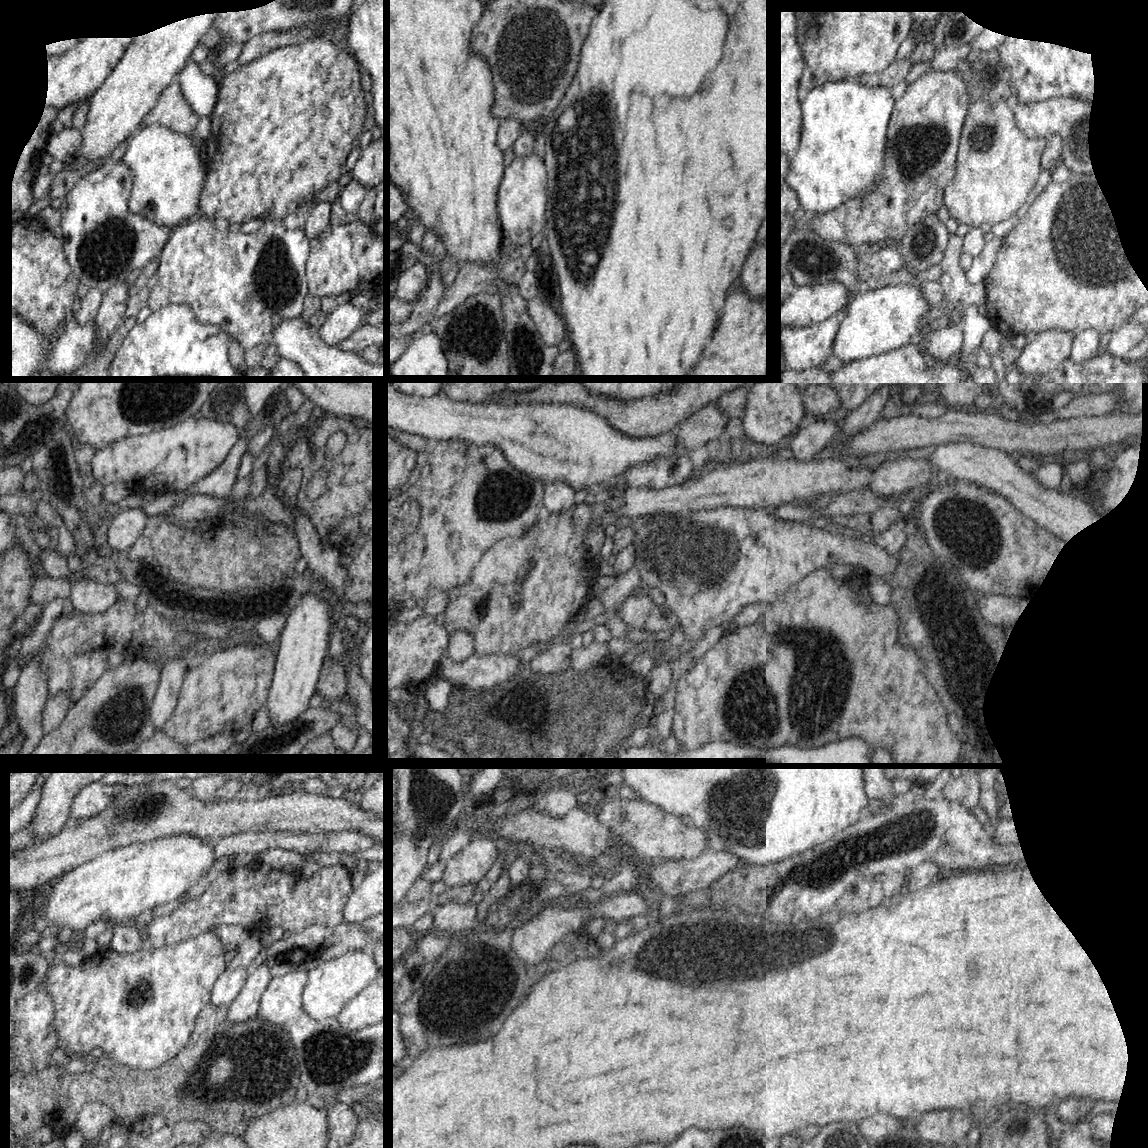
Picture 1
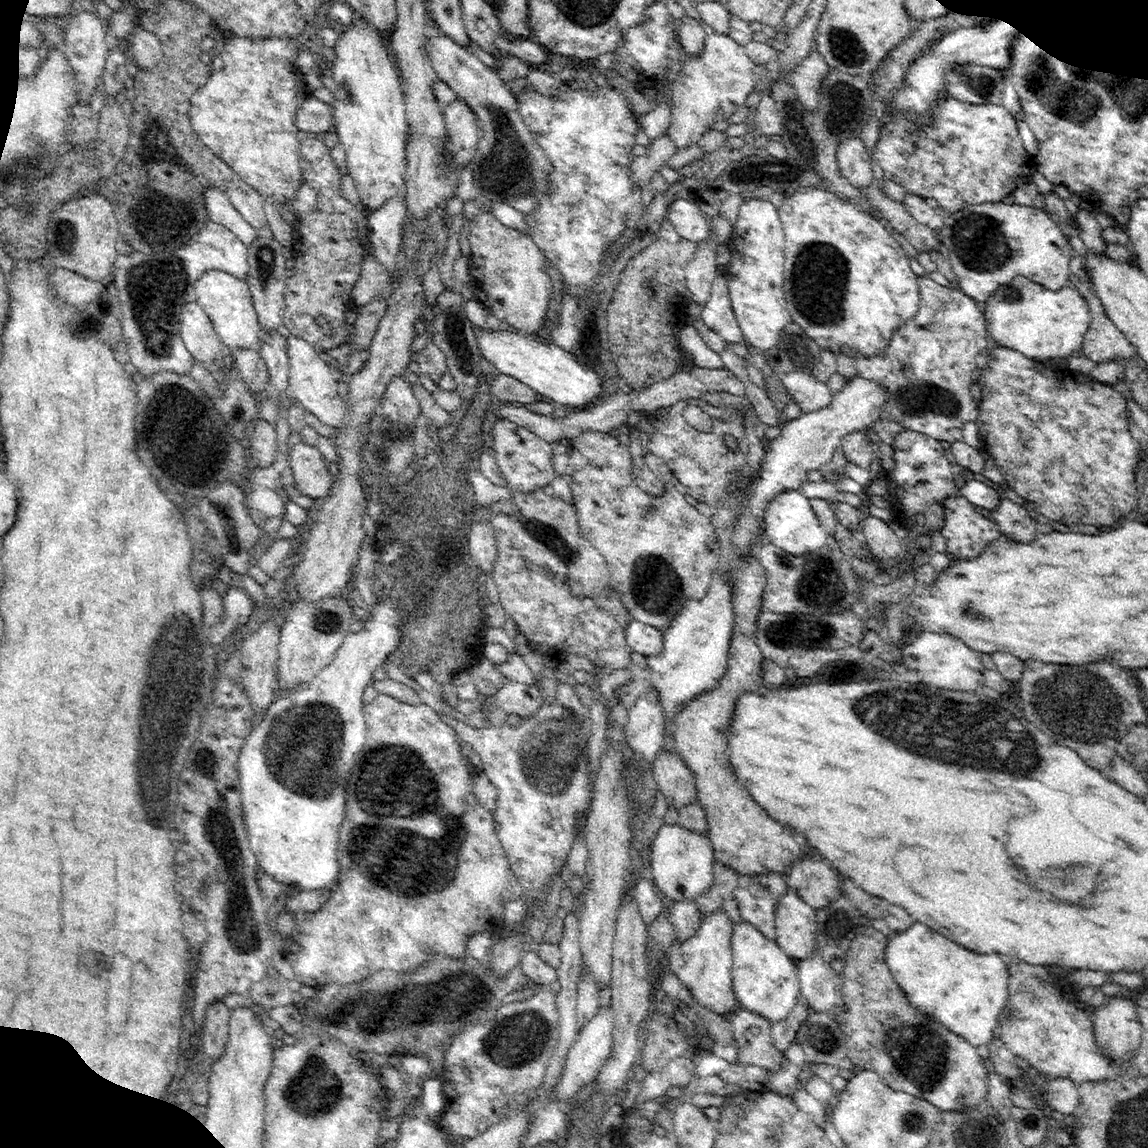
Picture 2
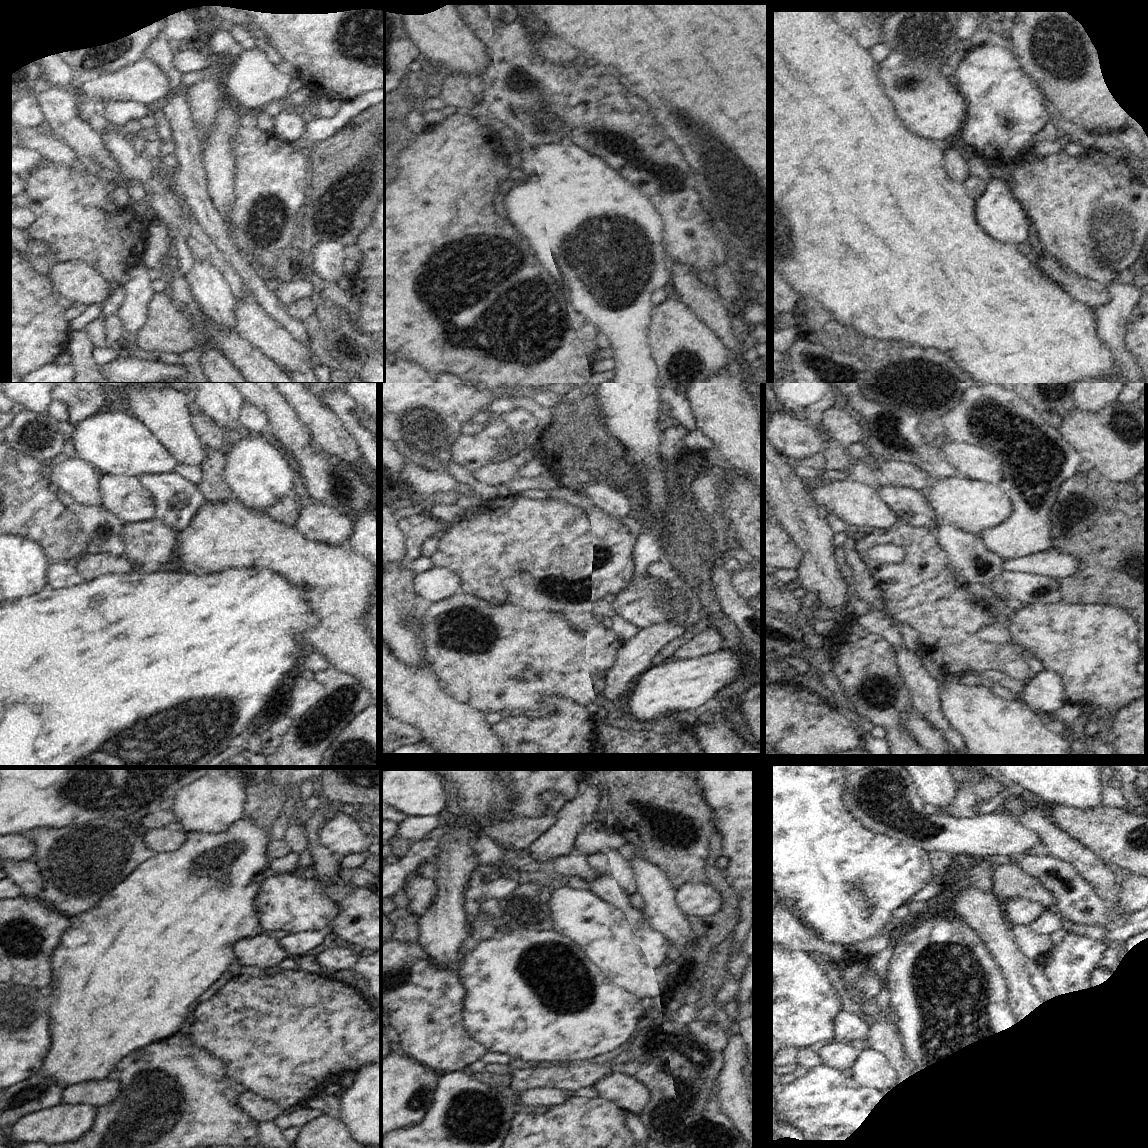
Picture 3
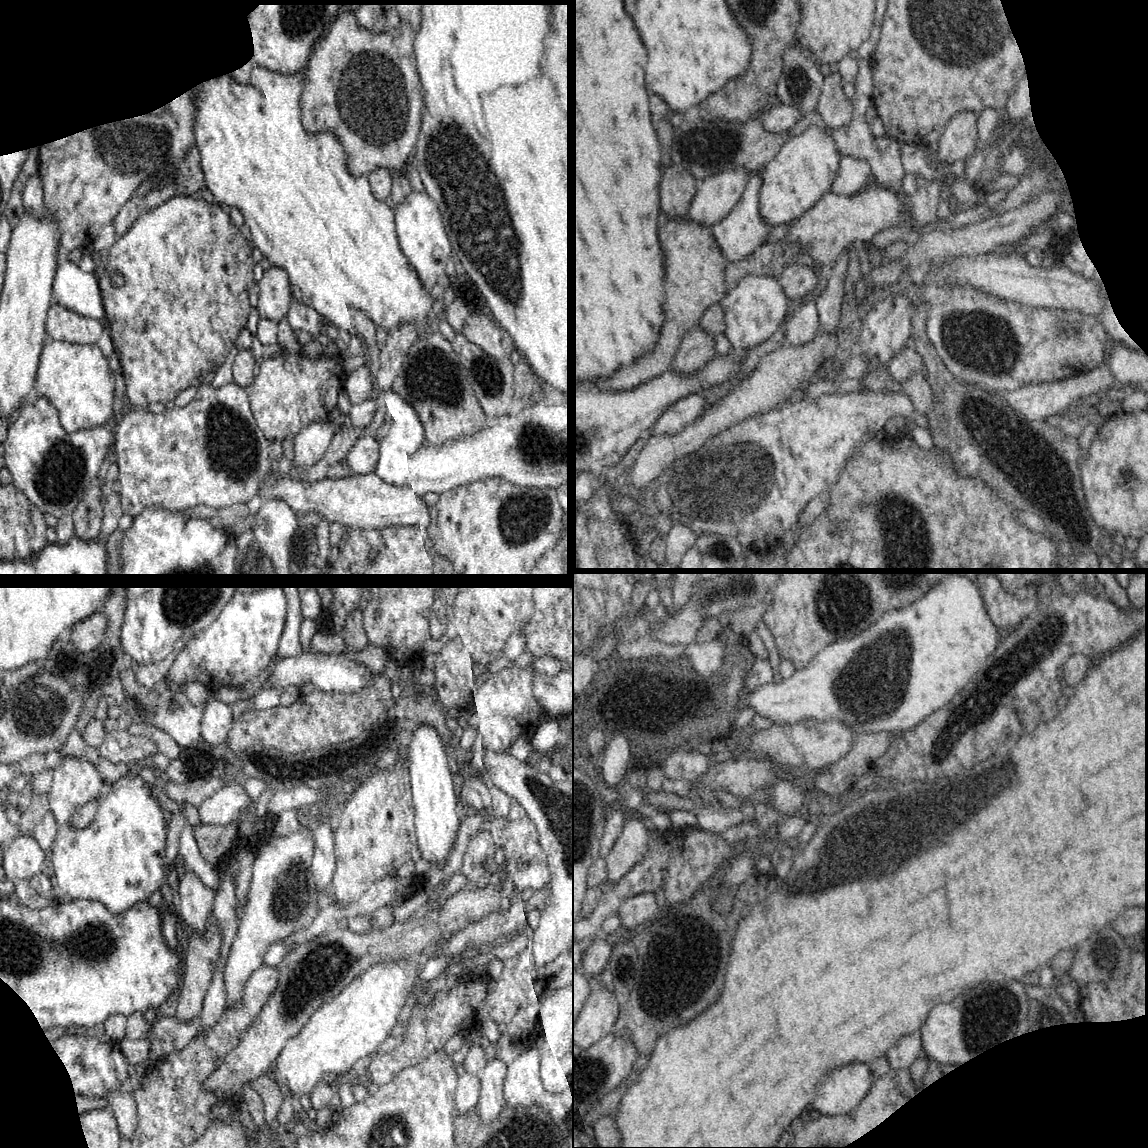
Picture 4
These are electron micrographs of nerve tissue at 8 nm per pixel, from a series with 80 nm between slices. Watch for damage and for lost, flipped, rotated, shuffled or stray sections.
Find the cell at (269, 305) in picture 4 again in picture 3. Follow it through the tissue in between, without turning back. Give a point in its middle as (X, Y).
(263, 951)

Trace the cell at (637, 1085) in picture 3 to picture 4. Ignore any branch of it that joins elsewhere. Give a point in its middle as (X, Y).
(87, 635)

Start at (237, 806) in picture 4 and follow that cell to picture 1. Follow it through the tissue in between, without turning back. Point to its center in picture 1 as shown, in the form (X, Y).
(86, 596)

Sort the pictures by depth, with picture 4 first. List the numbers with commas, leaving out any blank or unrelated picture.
4, 1, 2, 3

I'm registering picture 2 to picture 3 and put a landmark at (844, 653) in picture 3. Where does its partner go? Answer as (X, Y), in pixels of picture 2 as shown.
(424, 285)

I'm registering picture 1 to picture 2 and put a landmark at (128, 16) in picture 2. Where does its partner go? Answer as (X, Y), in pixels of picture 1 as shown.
(71, 1145)

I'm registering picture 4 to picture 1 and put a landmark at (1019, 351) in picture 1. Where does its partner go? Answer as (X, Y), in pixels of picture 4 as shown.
(930, 151)

